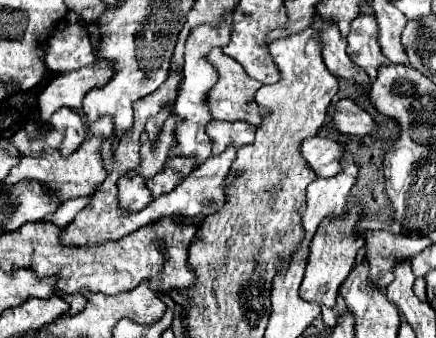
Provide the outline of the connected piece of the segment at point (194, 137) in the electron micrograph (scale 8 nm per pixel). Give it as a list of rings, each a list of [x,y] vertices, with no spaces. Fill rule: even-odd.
[[[226,16],[224,22],[218,26],[208,26],[202,24],[192,30],[192,34],[186,40],[186,56],[184,56],[184,80],[178,90],[178,98],[174,104],[174,114],[182,118],[178,126],[174,128],[174,134],[178,138],[178,146],[174,146],[174,154],[170,156],[192,156],[196,160],[194,168],[198,168],[210,154],[212,154],[212,140],[206,134],[206,124],[212,120],[210,110],[206,110],[206,94],[212,90],[214,82],[218,80],[218,72],[214,72],[214,66],[206,60],[206,54],[210,54],[212,48],[224,48],[230,42],[230,26],[232,26],[232,16]]]

